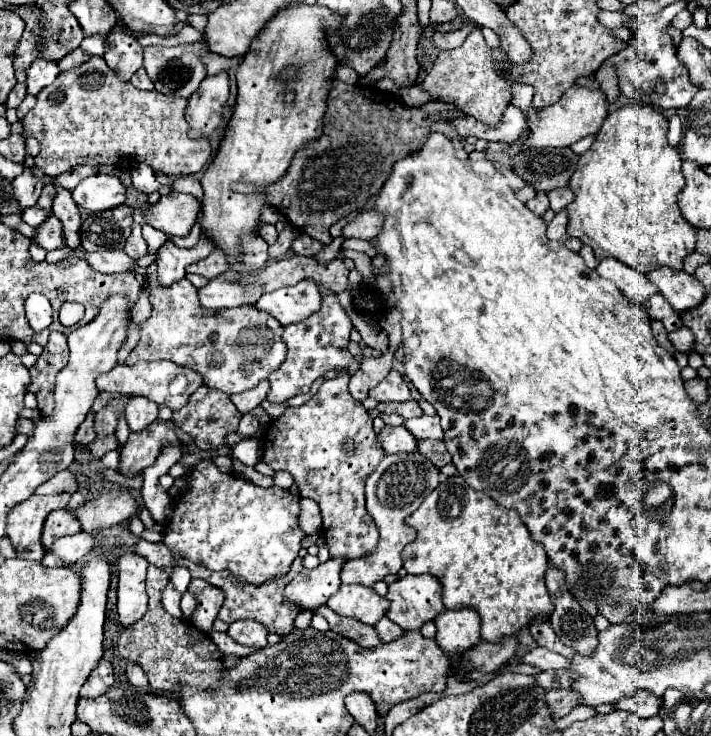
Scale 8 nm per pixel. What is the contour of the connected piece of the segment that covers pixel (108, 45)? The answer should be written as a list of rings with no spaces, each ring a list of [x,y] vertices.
[[[111,31],[105,39],[103,59],[117,75],[131,79],[131,75],[143,65],[143,45],[129,33]]]

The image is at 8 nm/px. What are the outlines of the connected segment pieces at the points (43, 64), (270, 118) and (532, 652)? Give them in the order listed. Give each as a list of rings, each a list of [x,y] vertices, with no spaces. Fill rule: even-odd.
[[[47,59],[33,61],[33,65],[27,69],[27,81],[25,81],[27,83],[27,93],[37,95],[43,87],[51,85],[59,73],[61,71],[59,71],[55,61],[47,61]]]
[[[291,5],[267,23],[257,41],[253,41],[251,53],[247,53],[237,67],[237,105],[219,153],[201,179],[205,191],[201,201],[201,231],[225,253],[229,271],[231,259],[235,261],[241,257],[241,235],[259,233],[261,211],[267,207],[267,185],[273,185],[283,177],[299,149],[321,137],[325,99],[333,71],[339,63],[327,49],[325,29],[335,29],[339,23],[341,17],[335,17],[329,9]],[[287,65],[301,67],[301,75],[297,75],[295,83],[295,101],[291,105],[283,103],[283,89],[287,83],[275,81],[275,75]],[[235,181],[253,185],[255,193],[235,193],[231,189]]]
[[[533,647],[533,649],[529,649],[527,653],[521,655],[521,663],[539,667],[541,671],[547,671],[547,669],[565,669],[569,665],[569,659],[565,659],[563,655],[553,653],[549,649]]]

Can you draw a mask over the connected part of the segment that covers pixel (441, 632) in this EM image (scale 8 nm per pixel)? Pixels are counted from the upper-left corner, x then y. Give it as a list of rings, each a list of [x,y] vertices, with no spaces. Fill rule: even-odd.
[[[463,607],[455,611],[443,611],[439,617],[435,617],[435,641],[447,653],[463,653],[481,641],[479,623],[481,619],[475,609]]]

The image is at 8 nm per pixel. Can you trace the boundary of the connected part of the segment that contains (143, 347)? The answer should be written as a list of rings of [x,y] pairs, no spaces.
[[[147,275],[147,279],[153,311],[139,327],[141,337],[127,357],[127,365],[135,365],[139,359],[169,359],[179,367],[199,373],[205,385],[233,395],[257,387],[261,379],[267,379],[283,363],[287,355],[287,347],[281,341],[283,327],[269,313],[251,305],[207,311],[199,305],[197,289],[187,279],[171,287],[161,287],[157,275]]]

